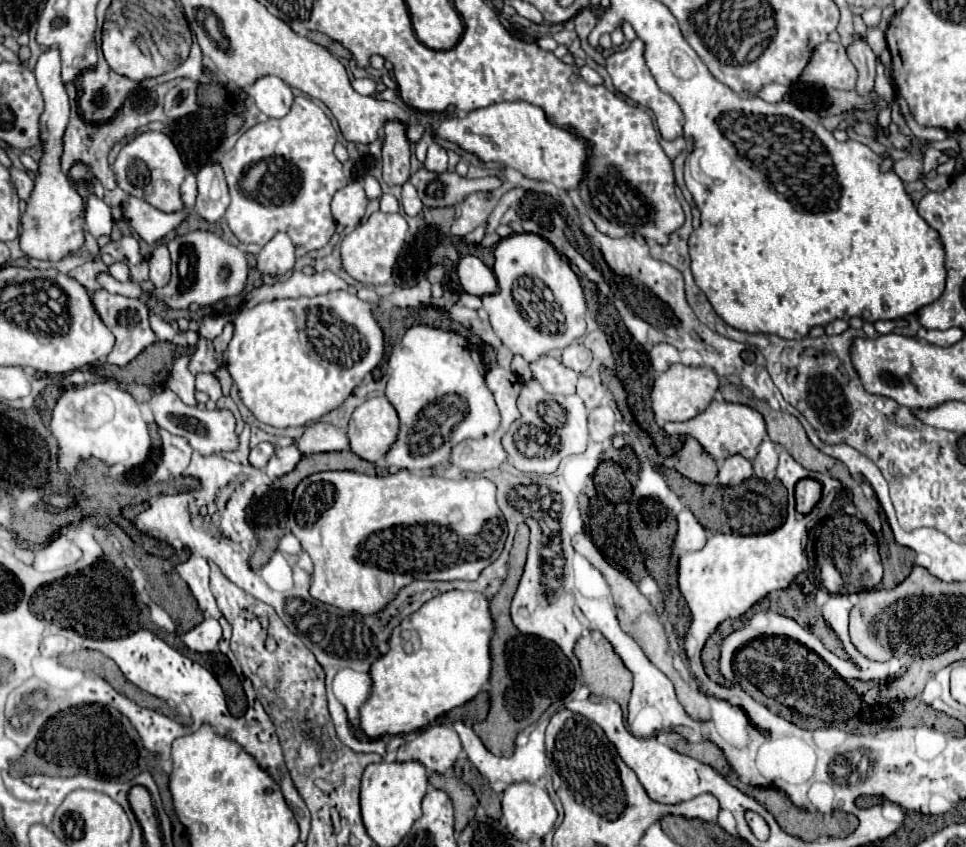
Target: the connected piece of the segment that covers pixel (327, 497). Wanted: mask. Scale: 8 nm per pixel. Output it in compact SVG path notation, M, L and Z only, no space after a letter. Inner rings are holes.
M407 469L385 477L357 471L315 473L297 485L287 527L315 563L311 597L361 615L383 611L405 585L417 579L475 581L481 571L501 555L507 539L507 525L495 503L495 483L485 477L465 477L461 481L423 477Z

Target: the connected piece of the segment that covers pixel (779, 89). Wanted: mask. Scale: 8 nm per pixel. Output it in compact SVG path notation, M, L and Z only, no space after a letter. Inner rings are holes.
M769 83L757 91L757 97L761 97L763 101L769 101L769 103L777 103L785 97L785 93L787 93L787 87L783 87L779 83Z

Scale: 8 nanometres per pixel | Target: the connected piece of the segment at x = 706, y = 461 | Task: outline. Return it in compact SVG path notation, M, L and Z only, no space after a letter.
M687 437L685 445L675 455L665 459L665 467L677 469L681 475L701 485L709 485L717 477L715 459L693 437Z

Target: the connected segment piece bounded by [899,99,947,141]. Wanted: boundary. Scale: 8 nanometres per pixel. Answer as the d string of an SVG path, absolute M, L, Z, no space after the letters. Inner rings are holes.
M899 99L899 107L901 107L901 111L903 111L905 119L907 119L909 129L913 131L913 135L915 135L917 139L927 139L927 141L943 141L943 139L947 137L947 131L945 131L945 129L935 129L935 127L921 127L921 125L917 125L917 123L911 119L909 109L907 109L907 105L905 105L905 101L903 101L903 99Z

